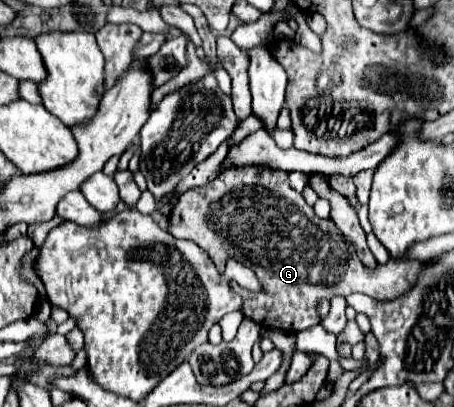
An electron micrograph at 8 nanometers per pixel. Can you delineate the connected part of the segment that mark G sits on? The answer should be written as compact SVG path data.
M257 166L225 170L217 180L187 190L171 210L169 234L175 238L193 240L207 252L219 272L225 272L225 264L231 260L231 256L235 256L235 260L243 260L243 264L247 264L247 268L251 268L263 284L263 292L245 292L245 288L239 288L237 284L237 294L243 296L241 310L245 318L251 318L265 328L279 328L291 334L319 324L319 314L315 310L319 298L331 300L337 294L349 296L351 292L361 292L375 300L393 300L415 284L417 272L421 268L419 260L389 260L387 264L367 268L357 258L355 248L343 240L343 234L335 228L335 224L331 220L319 218L303 200L303 196L289 186L287 172Z

